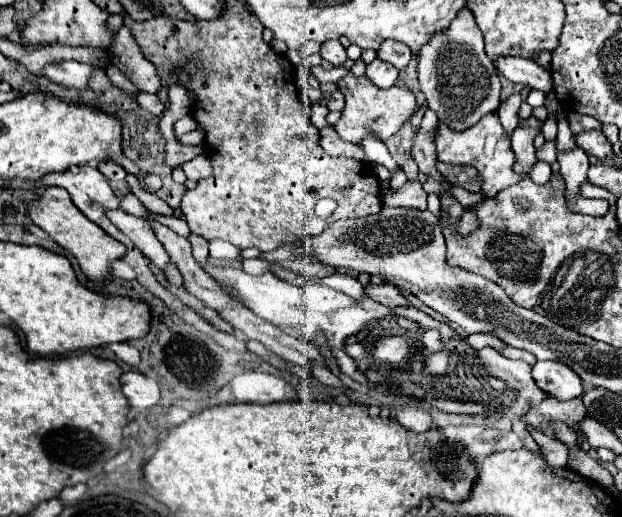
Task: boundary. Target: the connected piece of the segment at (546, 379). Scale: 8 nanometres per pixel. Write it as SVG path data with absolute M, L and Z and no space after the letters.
M537 361L533 365L533 379L549 397L567 399L583 393L581 377L567 369L567 365L559 365L559 361Z

